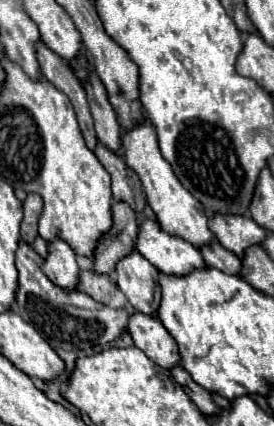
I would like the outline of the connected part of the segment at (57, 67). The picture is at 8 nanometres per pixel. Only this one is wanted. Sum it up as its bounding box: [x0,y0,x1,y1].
[35,40,97,150]

